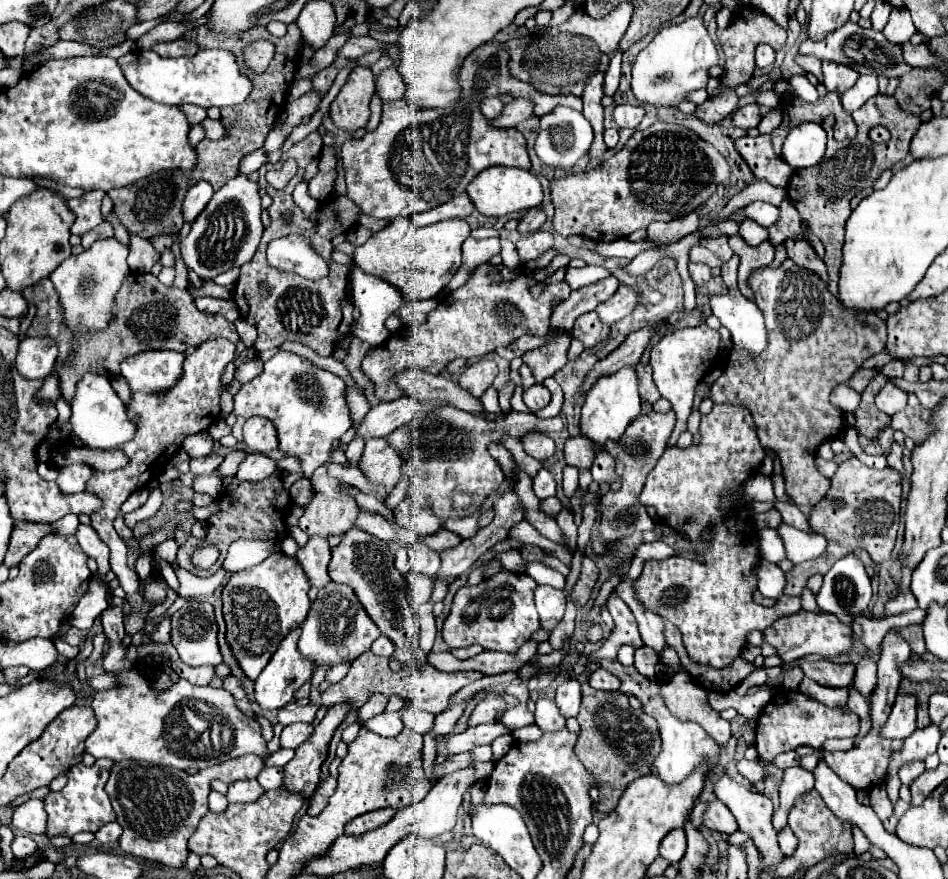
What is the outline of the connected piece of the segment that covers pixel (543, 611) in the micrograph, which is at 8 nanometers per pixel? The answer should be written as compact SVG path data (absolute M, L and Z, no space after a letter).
M540 585L534 595L536 595L536 607L538 607L540 621L542 621L542 629L546 629L550 633L564 617L566 595L562 591L558 591L554 587L546 587L546 585Z

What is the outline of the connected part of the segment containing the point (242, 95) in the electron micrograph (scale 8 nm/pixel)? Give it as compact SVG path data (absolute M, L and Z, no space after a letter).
M132 49L118 59L118 65L132 89L136 89L146 99L164 105L194 103L204 109L228 107L246 101L252 91L252 81L248 79L248 75L242 73L234 53L224 49L204 49L192 57L178 59L164 59L154 51Z

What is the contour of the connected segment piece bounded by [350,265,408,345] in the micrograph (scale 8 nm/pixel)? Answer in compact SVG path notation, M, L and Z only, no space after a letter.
M354 265L352 269L352 303L360 309L360 319L354 323L352 327L352 333L364 341L368 341L370 345L382 345L386 339L388 339L388 331L384 327L384 321L394 315L396 311L400 311L408 299L404 295L400 295L400 291L390 285L388 281L376 277L376 275L368 275L368 273L362 273L362 269L358 265Z

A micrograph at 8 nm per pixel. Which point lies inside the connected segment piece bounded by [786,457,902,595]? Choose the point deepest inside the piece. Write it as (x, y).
(862, 507)

